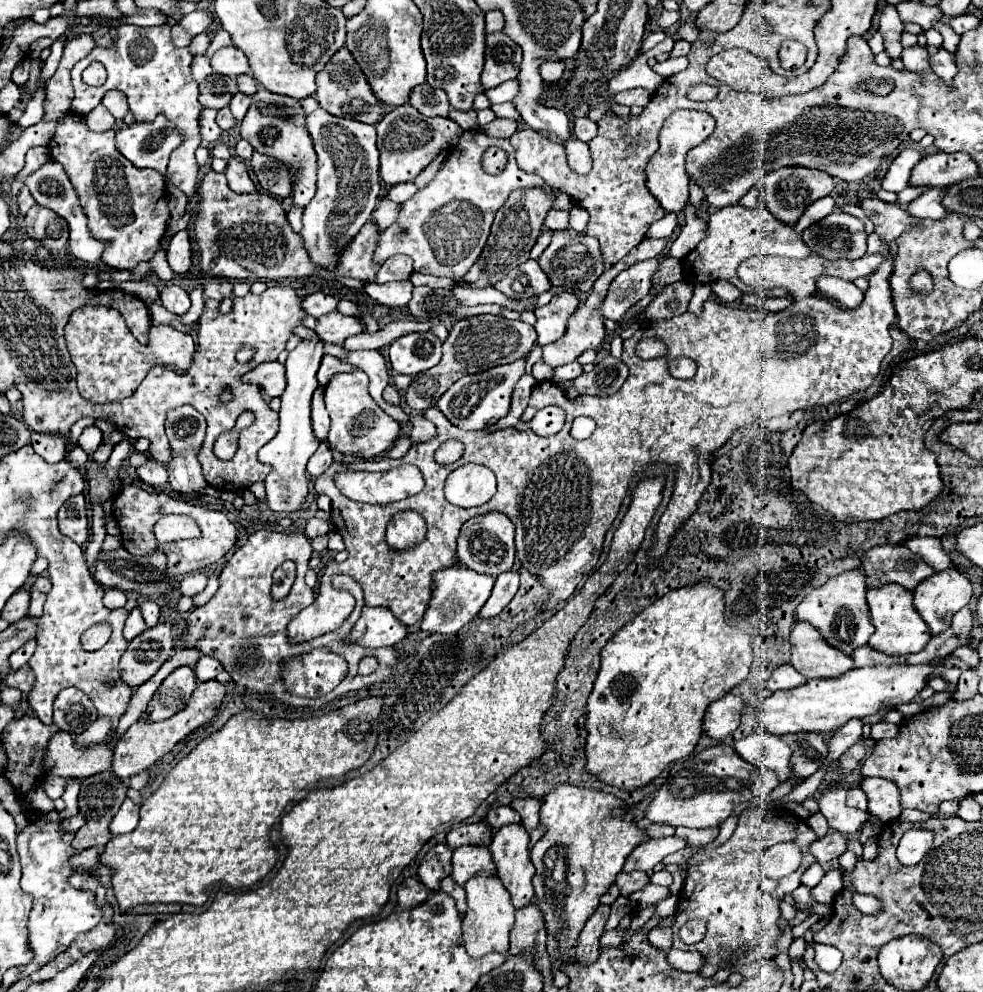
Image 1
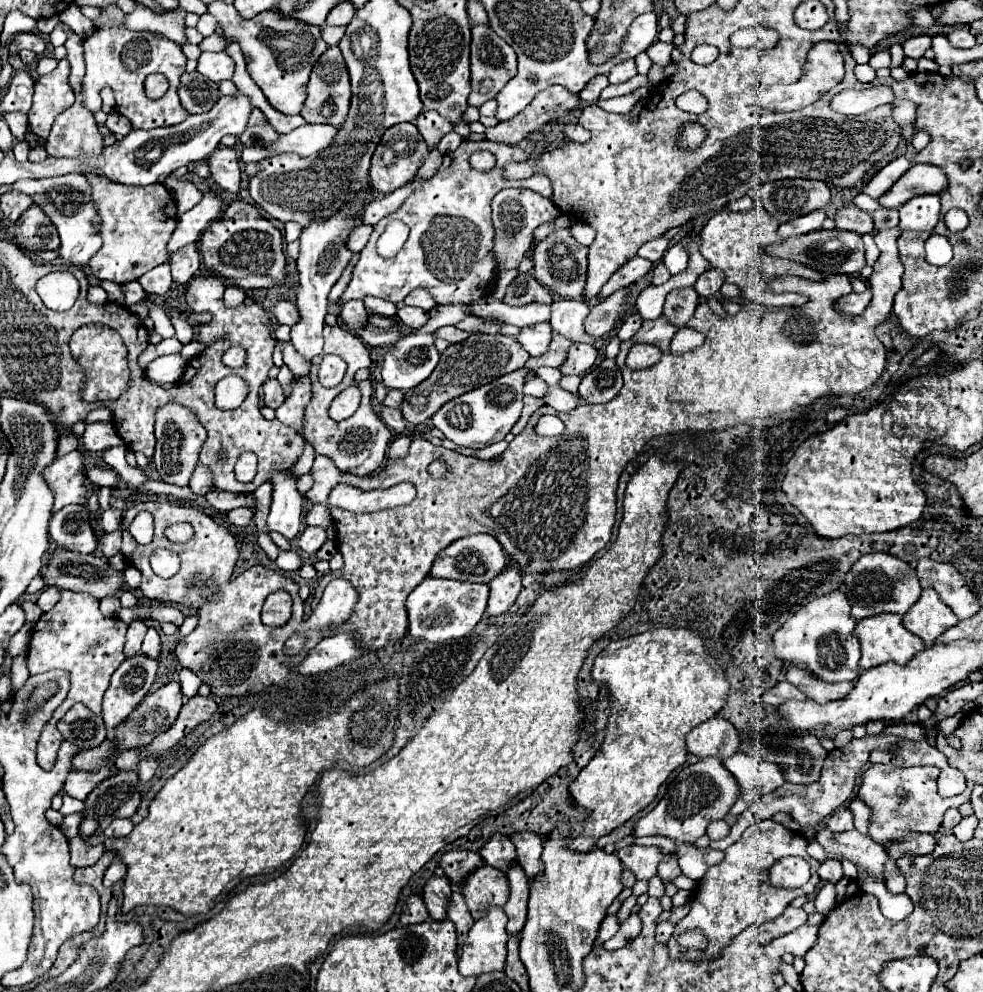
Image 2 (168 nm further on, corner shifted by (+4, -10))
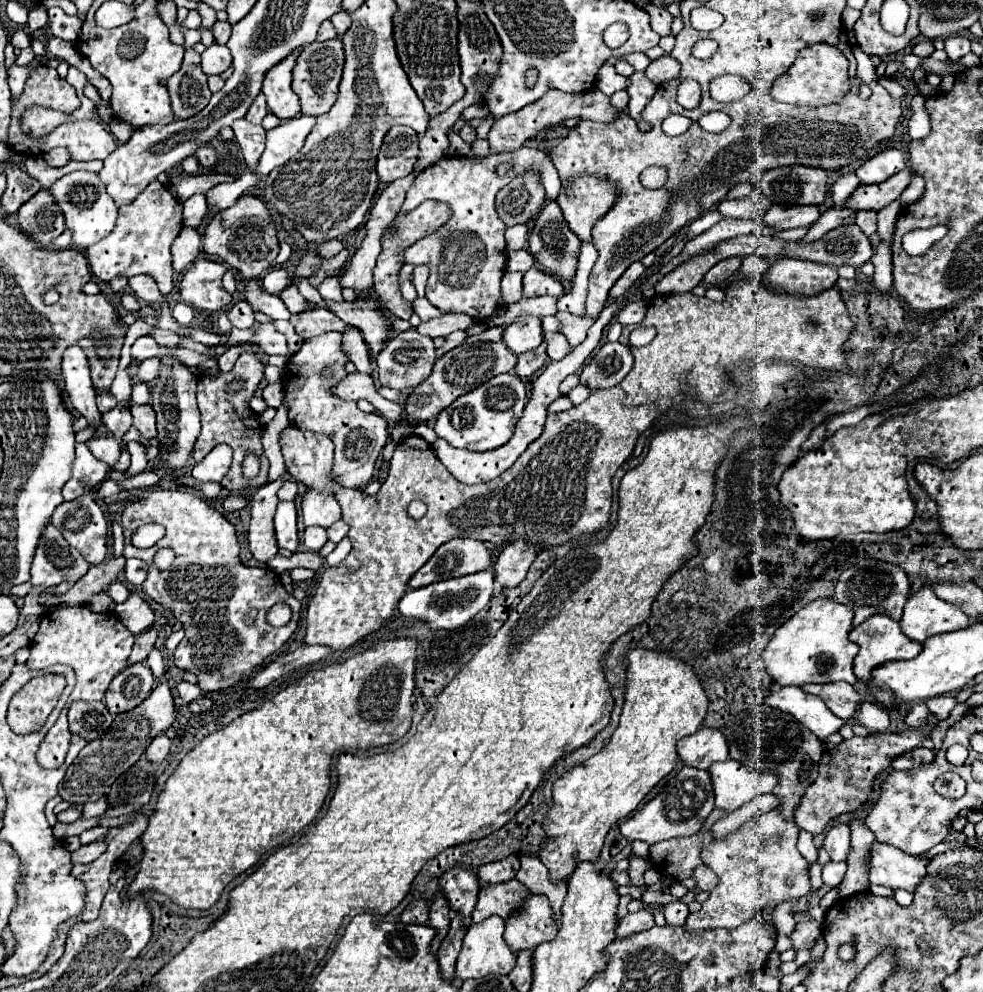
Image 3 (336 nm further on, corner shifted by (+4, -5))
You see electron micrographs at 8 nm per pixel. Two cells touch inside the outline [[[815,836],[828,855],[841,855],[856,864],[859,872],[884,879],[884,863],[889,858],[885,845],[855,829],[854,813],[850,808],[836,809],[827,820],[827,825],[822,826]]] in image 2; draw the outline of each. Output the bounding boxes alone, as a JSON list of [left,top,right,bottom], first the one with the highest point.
[[827,807,855,831],[815,825,889,879]]

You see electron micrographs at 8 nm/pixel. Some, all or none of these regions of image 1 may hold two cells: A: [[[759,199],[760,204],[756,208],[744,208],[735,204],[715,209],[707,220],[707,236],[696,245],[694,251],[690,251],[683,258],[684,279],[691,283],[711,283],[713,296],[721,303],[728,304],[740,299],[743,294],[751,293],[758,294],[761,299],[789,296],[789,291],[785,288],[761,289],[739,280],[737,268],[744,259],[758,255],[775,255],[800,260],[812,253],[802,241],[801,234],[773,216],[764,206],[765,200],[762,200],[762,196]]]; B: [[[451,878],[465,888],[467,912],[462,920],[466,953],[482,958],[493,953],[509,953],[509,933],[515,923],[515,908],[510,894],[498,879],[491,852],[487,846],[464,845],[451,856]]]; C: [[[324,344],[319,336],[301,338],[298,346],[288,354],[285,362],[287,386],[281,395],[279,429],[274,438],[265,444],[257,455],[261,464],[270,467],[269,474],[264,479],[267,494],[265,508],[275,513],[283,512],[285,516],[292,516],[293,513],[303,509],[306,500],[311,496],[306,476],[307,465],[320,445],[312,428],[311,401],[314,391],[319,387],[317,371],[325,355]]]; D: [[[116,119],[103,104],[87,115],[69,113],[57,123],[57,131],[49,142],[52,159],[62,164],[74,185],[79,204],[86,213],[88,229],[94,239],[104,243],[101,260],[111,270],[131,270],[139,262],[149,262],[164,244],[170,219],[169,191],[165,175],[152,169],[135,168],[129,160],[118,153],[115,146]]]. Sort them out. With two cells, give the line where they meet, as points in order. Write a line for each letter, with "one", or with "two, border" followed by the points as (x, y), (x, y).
A: two, border (710, 282), (719, 278), (727, 279), (743, 293)
B: two, border (496, 875), (487, 875), (485, 873), (474, 875), (463, 887)
C: one
D: two, border (84, 116), (86, 124), (94, 131), (114, 129)

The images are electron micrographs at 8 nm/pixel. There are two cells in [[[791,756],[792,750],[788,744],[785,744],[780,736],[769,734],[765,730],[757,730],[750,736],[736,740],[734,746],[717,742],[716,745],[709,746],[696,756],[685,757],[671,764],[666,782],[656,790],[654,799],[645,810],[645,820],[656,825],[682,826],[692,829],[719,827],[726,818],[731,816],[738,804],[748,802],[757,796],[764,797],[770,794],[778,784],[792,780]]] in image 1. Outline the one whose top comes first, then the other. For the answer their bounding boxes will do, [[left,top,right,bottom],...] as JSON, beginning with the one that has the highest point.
[[733,730,792,782],[645,742,781,829]]

